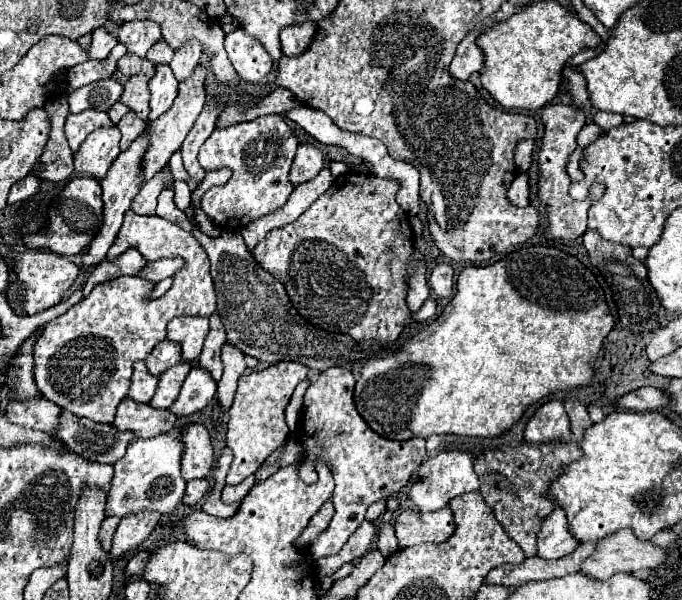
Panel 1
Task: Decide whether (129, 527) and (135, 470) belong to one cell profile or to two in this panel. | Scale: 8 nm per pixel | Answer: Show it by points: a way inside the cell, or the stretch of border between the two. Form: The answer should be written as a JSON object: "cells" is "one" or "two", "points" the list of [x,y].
{"cells":"two","points":[[121,517],[146,510],[158,511],[161,515]]}

